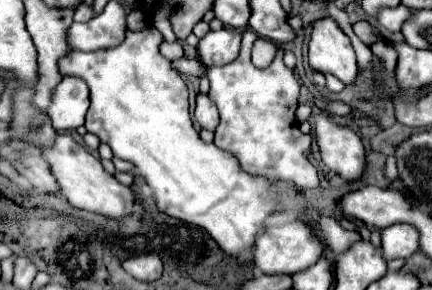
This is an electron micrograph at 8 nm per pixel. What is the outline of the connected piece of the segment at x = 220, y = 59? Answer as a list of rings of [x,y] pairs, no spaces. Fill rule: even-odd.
[[[222,28],[218,32],[210,30],[198,44],[200,60],[204,66],[222,66],[236,60],[240,52],[242,34],[234,28]]]

